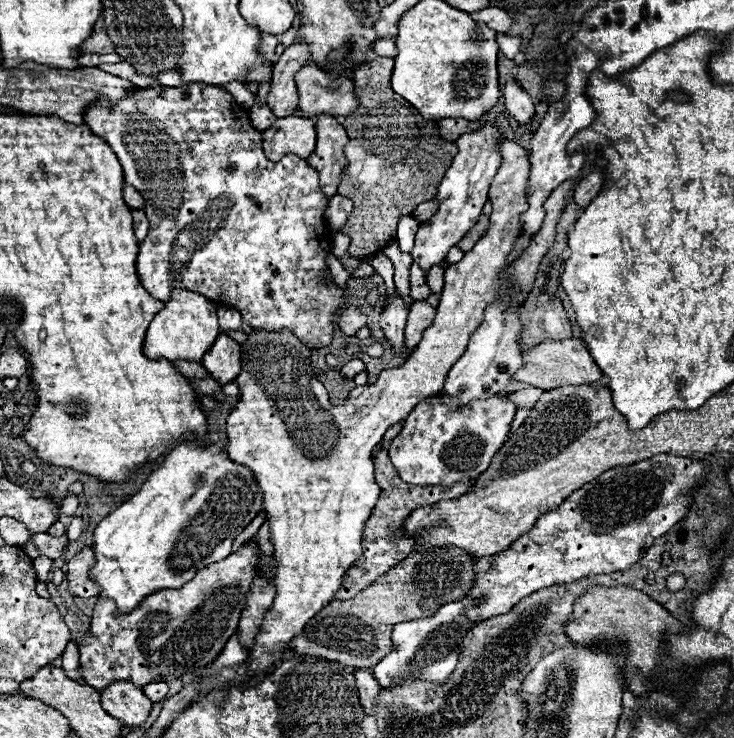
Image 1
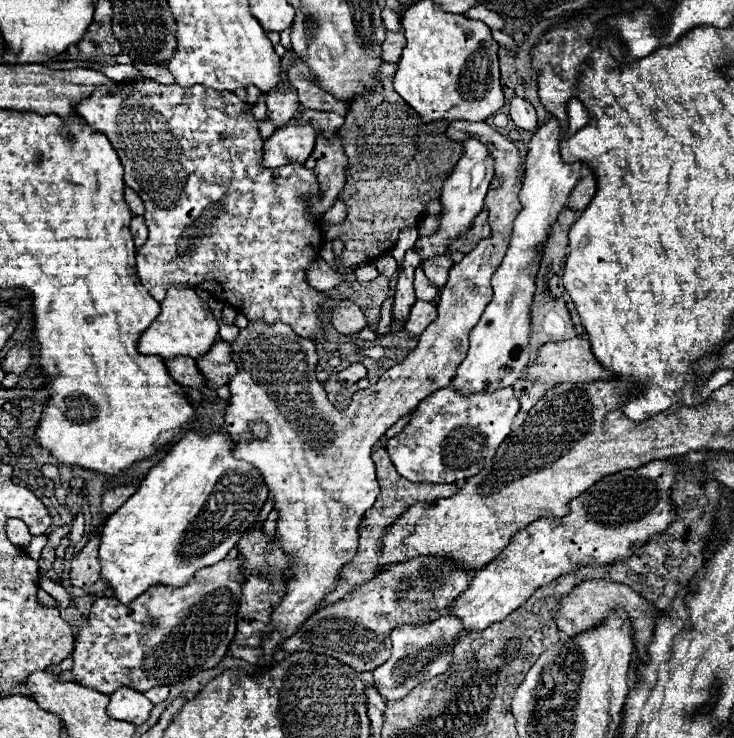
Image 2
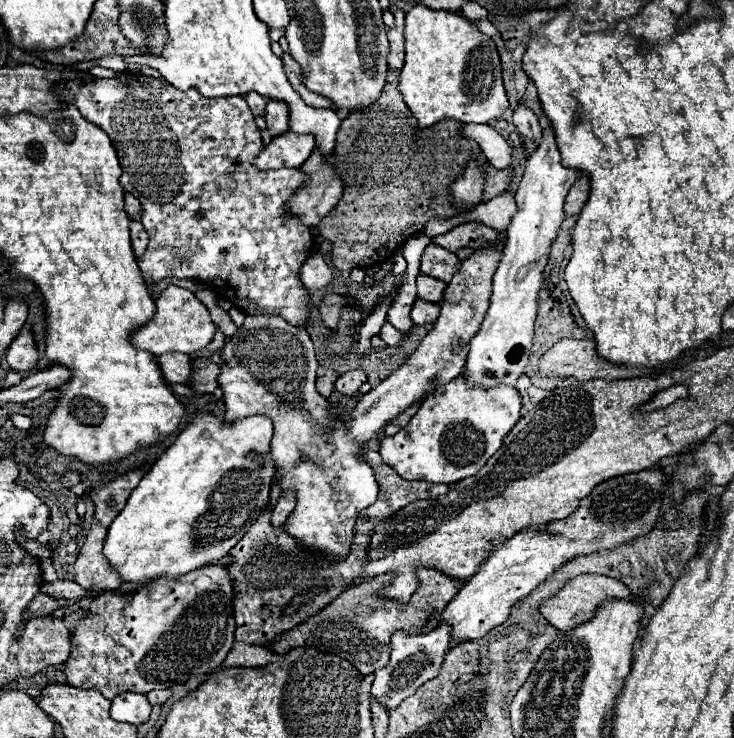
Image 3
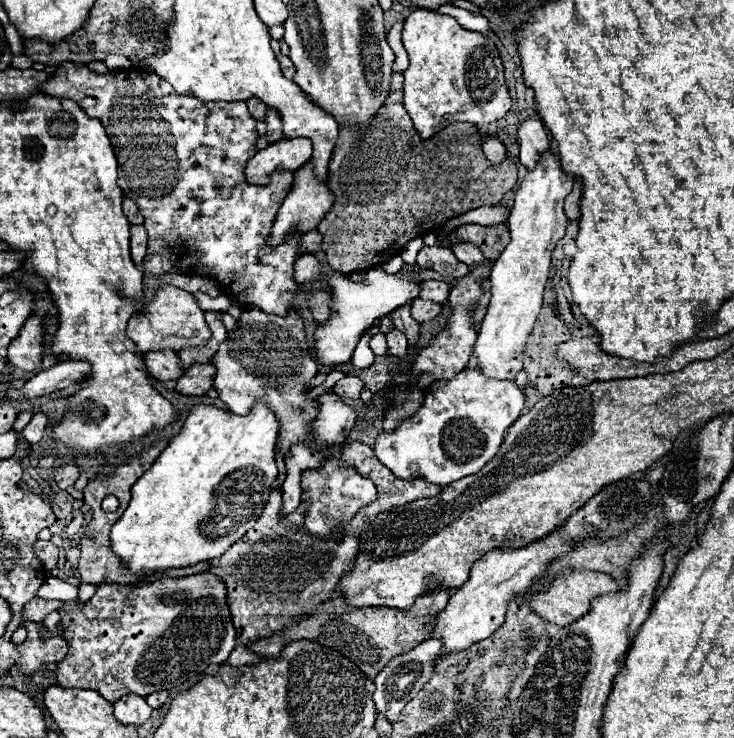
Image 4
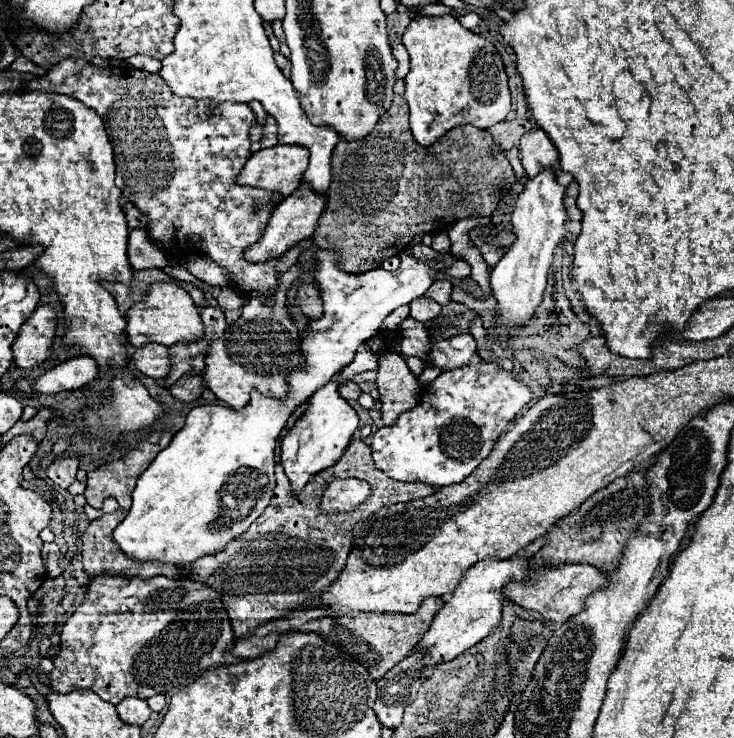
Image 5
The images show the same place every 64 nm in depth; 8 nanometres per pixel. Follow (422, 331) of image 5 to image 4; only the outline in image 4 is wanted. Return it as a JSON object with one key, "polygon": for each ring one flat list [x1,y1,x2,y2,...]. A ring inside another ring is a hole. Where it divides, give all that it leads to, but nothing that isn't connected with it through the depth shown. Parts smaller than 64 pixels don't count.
{"polygon":[[408,300,404,306,396,308,390,314,390,318,394,322,394,328,408,336,408,346,412,346,418,340,418,328,420,328,420,324,410,316,410,304,412,304,412,300]]}

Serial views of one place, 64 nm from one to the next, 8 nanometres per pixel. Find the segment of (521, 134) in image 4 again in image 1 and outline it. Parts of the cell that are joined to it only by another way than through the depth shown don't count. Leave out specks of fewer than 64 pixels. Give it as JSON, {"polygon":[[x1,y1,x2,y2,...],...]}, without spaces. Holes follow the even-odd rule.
{"polygon":[[508,80,502,90,502,96,506,110,518,120,518,124,530,124,534,116,534,104,528,92,518,84,518,80]]}

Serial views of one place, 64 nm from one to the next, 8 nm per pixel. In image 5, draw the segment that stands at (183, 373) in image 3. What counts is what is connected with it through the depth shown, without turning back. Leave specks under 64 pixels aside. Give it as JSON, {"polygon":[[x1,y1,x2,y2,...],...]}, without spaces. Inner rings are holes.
{"polygon":[[148,344,148,348,136,350,132,360,142,374,154,380,164,380,170,374,170,354,168,348,160,348,160,344]]}

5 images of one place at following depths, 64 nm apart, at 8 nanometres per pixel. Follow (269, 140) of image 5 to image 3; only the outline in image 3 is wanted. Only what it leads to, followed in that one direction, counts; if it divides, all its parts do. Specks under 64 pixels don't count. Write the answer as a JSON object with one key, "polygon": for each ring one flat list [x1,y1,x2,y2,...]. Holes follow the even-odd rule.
{"polygon":[[268,100,266,104,266,124,268,130,272,132,272,136,278,136,280,132,288,130,288,104,282,100]]}

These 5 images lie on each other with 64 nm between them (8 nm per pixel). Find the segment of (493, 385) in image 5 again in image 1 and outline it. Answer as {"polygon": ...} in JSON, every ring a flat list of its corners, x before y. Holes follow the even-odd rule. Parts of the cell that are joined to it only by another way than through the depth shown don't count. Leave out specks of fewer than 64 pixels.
{"polygon":[[438,394,434,398,420,402,408,414,400,434,388,446,390,460,396,466,400,478,416,486,436,486,436,484,450,486,456,482,464,482,464,478,476,480,488,468,490,460,504,444,510,424,514,420,514,414,516,414,516,406,510,400,504,400,504,394,496,394,488,400,472,400,472,404,466,404,462,410,456,408,456,400,444,400]]}

